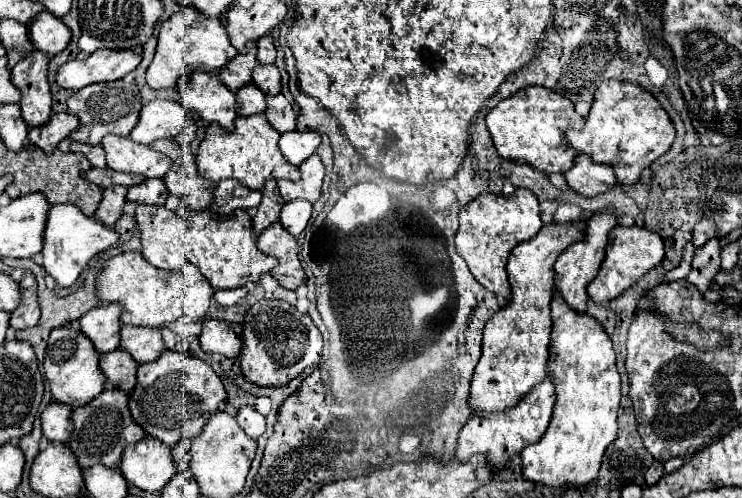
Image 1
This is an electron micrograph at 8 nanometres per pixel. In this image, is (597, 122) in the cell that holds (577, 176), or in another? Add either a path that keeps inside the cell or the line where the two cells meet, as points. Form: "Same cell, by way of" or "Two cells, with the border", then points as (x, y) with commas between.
Two cells, with the border (582, 153), (590, 156), (599, 164), (611, 165), (620, 185)

